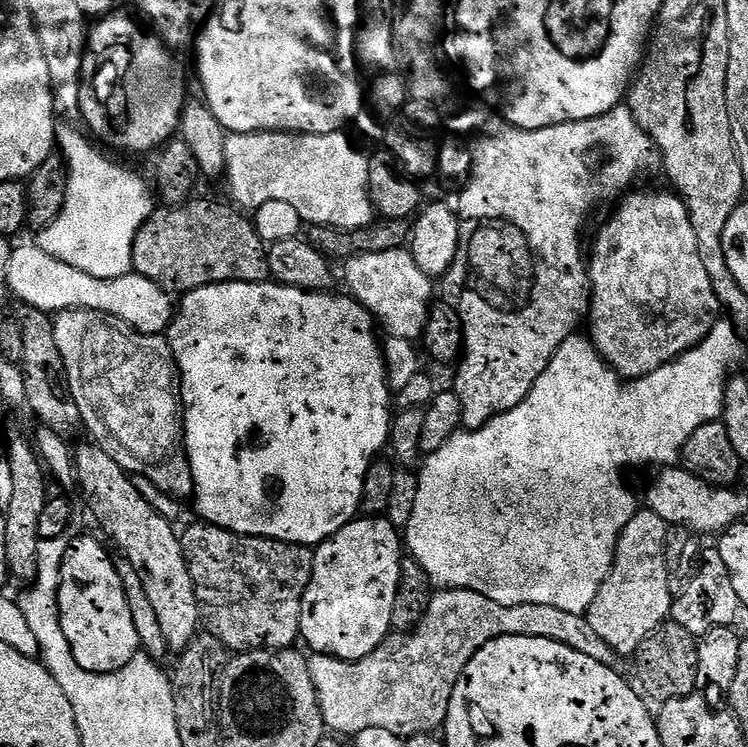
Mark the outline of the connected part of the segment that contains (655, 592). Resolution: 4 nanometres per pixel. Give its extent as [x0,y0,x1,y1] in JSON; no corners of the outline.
[586,510,674,657]

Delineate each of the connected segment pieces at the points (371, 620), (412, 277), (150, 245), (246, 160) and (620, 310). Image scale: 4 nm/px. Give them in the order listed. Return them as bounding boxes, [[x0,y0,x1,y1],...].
[[300,516,402,660],[343,247,434,342],[134,198,269,294],[224,132,374,232],[586,192,717,380]]

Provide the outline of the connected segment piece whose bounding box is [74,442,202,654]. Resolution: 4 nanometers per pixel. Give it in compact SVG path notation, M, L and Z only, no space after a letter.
M95 442L87 443L88 444L82 445L80 449L77 447L74 452L74 480L77 480L77 482L80 483L80 496L84 499L85 506L92 511L93 518L100 523L101 530L104 531L114 543L116 543L116 548L120 551L119 555L123 557L123 559L128 560L130 566L134 566L138 578L142 578L142 587L146 590L147 597L150 598L150 606L154 606L154 611L158 614L158 623L162 626L162 638L166 640L166 646L169 650L173 653L179 654L183 652L186 646L190 646L190 642L196 637L196 635L198 635L202 628L198 598L196 597L196 591L194 590L194 582L190 578L190 570L186 566L186 558L184 557L182 546L180 545L180 536L178 535L178 532L175 532L175 530L172 529L171 522L168 521L166 517L159 516L159 514L152 509L151 502L148 501L138 489L136 489L137 481L133 479L129 473L124 472L122 466L118 466L118 462L114 462L114 458L110 458L110 454L106 454L106 450L102 450L99 444Z

